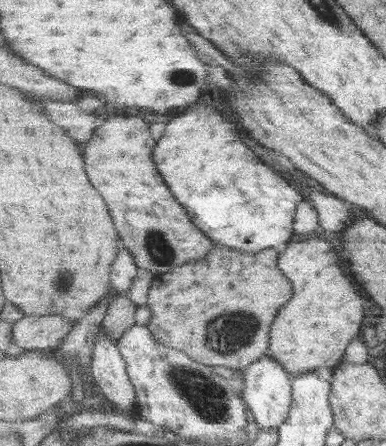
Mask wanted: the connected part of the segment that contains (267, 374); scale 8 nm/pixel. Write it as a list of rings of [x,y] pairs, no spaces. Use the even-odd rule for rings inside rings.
[[[264,356],[260,361],[251,363],[243,373],[243,399],[251,407],[258,428],[280,428],[288,419],[293,402],[294,376],[284,369],[273,357]]]

